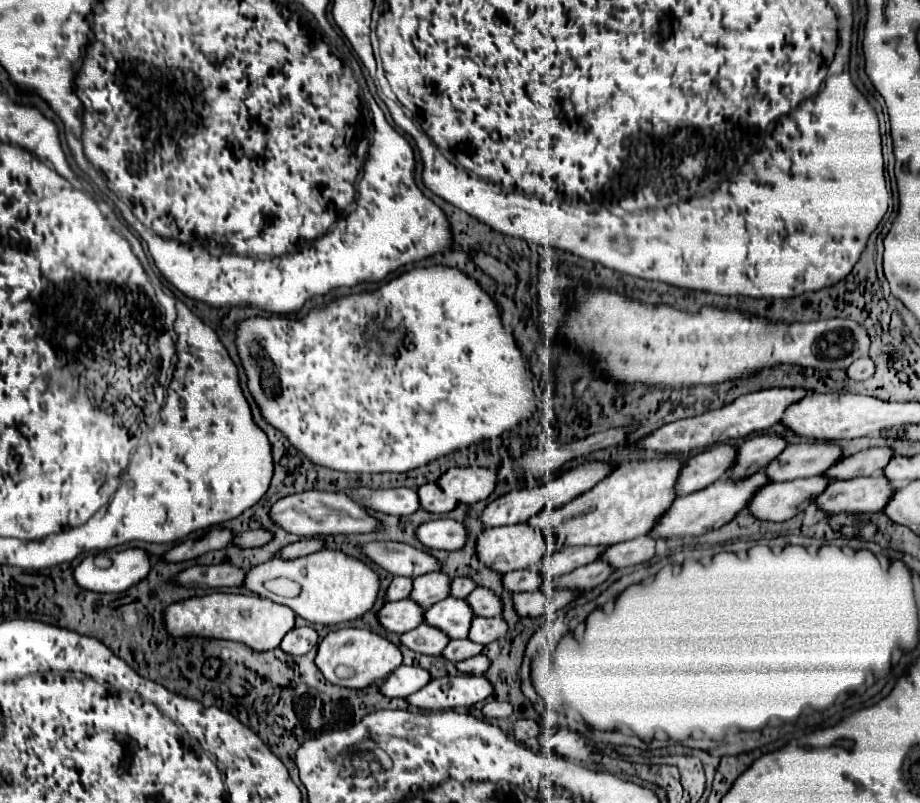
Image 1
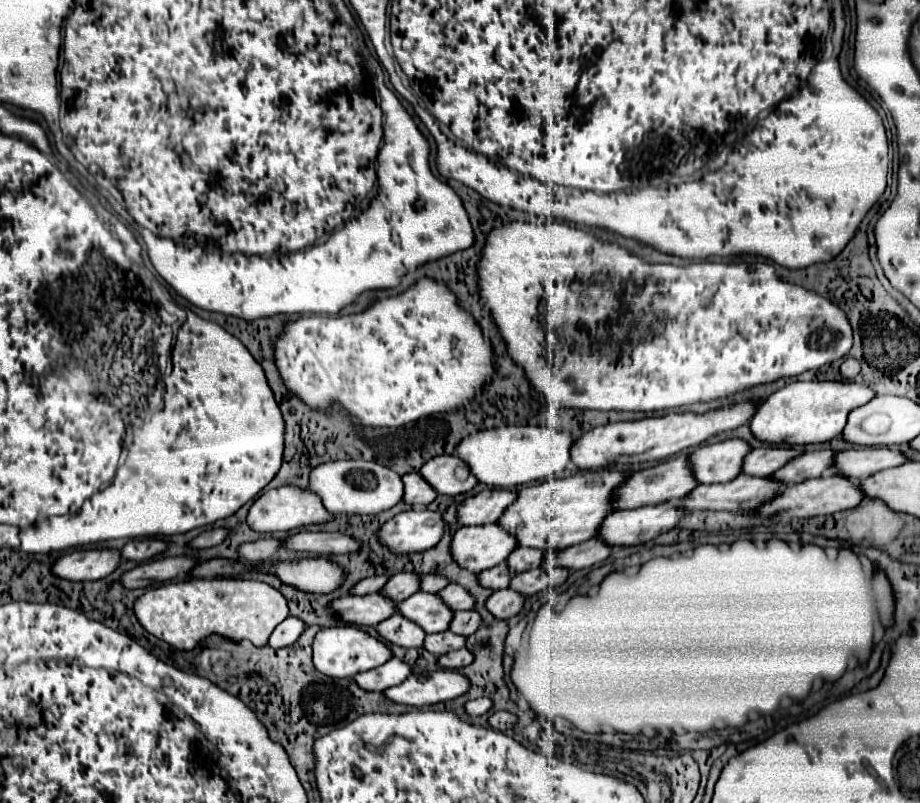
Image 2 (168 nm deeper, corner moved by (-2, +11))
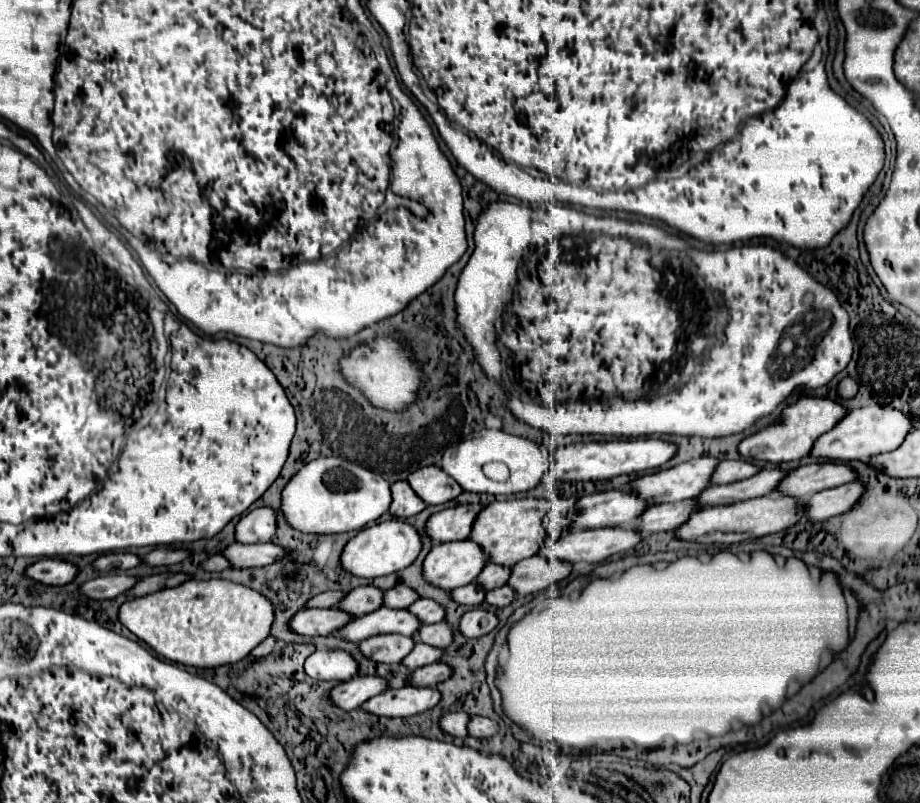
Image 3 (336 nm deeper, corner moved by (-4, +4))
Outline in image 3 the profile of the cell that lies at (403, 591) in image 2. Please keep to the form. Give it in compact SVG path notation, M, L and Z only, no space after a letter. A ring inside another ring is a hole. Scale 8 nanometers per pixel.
M360 586L360 588L354 588L340 604L342 610L354 614L354 616L364 616L364 614L370 614L378 608L382 608L382 602L384 600L384 590L376 588L376 586Z

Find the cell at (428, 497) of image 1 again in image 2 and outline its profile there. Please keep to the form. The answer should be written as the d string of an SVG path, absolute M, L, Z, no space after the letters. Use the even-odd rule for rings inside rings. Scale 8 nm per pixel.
M418 473L402 475L402 483L404 483L402 501L408 505L428 505L436 499L436 493L432 491L432 487Z

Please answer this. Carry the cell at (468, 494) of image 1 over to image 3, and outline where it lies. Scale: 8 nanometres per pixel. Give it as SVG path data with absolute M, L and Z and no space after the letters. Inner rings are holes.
M426 466L408 476L408 482L426 504L444 504L458 498L464 490L440 466Z

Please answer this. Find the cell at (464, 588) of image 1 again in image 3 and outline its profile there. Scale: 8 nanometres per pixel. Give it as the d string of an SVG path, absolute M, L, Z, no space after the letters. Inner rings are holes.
M396 586L384 592L384 606L388 608L408 608L412 602L416 602L420 594L408 586Z

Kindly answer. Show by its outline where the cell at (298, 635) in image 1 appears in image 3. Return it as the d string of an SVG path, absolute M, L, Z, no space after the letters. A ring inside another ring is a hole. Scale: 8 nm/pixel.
M268 636L258 648L254 648L252 650L252 656L256 656L256 658L260 658L260 656L266 656L266 654L272 654L272 650L274 650L274 646L276 646L276 638L274 636Z

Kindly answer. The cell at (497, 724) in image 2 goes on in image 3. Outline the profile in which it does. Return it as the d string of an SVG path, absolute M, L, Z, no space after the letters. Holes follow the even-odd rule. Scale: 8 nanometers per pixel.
M472 716L470 724L468 724L468 734L476 736L476 738L490 738L496 732L498 732L498 724L484 716Z

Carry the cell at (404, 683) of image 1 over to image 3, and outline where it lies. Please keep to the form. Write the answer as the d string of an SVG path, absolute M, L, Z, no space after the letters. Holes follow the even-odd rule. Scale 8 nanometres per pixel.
M356 676L348 682L338 684L332 692L330 698L336 702L336 706L344 710L354 710L360 708L366 700L370 700L376 694L382 694L388 688L384 678L368 678L368 676Z

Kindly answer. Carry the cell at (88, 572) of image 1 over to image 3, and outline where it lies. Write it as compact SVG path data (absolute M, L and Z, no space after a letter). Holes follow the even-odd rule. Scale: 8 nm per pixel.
M44 558L26 570L30 578L46 586L64 586L72 582L78 576L78 572L80 570L72 562L58 560L58 558Z

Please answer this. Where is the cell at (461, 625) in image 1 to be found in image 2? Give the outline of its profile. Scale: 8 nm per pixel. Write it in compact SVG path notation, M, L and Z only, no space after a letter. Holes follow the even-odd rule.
M416 593L396 603L396 613L420 625L426 633L446 631L452 619L452 611L434 593Z

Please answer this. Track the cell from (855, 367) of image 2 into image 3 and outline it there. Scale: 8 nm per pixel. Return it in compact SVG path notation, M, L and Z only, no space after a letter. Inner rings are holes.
M844 378L844 380L840 380L840 384L838 384L838 394L842 396L842 398L852 398L852 396L856 396L856 392L858 392L858 382L854 380L854 378Z

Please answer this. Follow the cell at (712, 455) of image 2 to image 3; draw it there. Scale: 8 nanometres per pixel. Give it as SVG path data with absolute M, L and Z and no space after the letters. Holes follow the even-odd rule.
M712 456L688 460L674 468L642 476L634 480L630 488L652 504L696 498L702 494L702 490L708 488L708 484L712 484L712 474L720 462L722 460Z

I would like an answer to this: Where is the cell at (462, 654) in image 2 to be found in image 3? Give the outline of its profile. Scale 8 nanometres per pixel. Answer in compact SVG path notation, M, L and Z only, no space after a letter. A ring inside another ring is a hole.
M436 662L436 664L418 668L412 674L412 684L414 686L436 686L436 684L444 682L448 676L452 676L452 668L444 662Z

